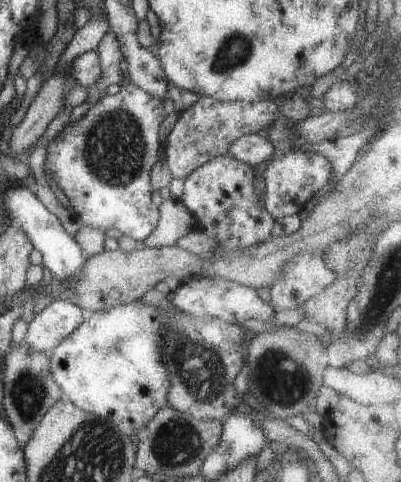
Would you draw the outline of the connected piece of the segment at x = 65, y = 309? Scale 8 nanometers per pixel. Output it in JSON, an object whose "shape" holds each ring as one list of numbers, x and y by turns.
{"shape":[[53,299,41,312,29,318,28,332,23,343,30,350,50,354,83,320,80,306,72,304,70,300]]}

